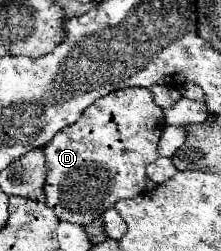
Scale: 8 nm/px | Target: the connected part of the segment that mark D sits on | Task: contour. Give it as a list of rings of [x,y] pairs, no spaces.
[[[127,87],[121,91],[113,91],[101,99],[97,99],[89,109],[83,111],[75,125],[65,127],[61,133],[45,145],[47,157],[47,181],[45,181],[45,203],[53,207],[61,221],[87,225],[101,217],[103,211],[115,205],[119,199],[131,199],[143,193],[145,185],[145,167],[147,163],[157,159],[157,141],[161,137],[161,123],[165,127],[165,119],[161,107],[153,103],[153,95],[143,87]]]

